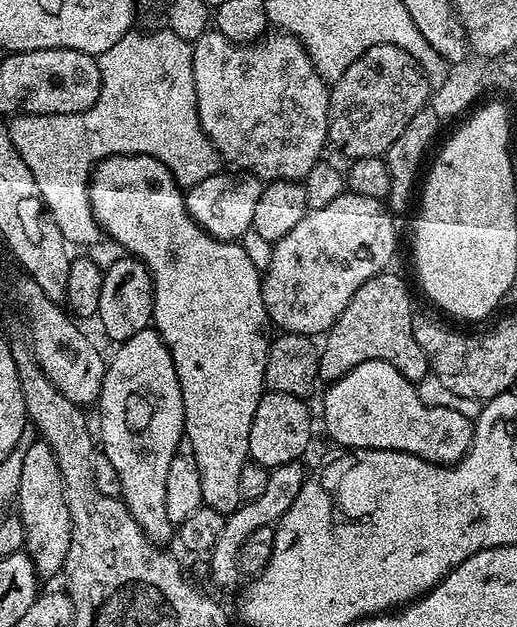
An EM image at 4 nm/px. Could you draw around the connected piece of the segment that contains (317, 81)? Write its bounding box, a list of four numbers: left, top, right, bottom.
[192,29,329,181]

